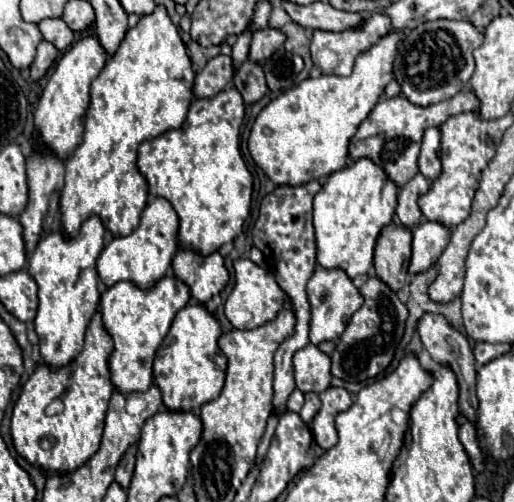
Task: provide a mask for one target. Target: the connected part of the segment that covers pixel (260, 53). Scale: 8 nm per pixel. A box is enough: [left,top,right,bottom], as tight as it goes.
[249,26,285,62]

